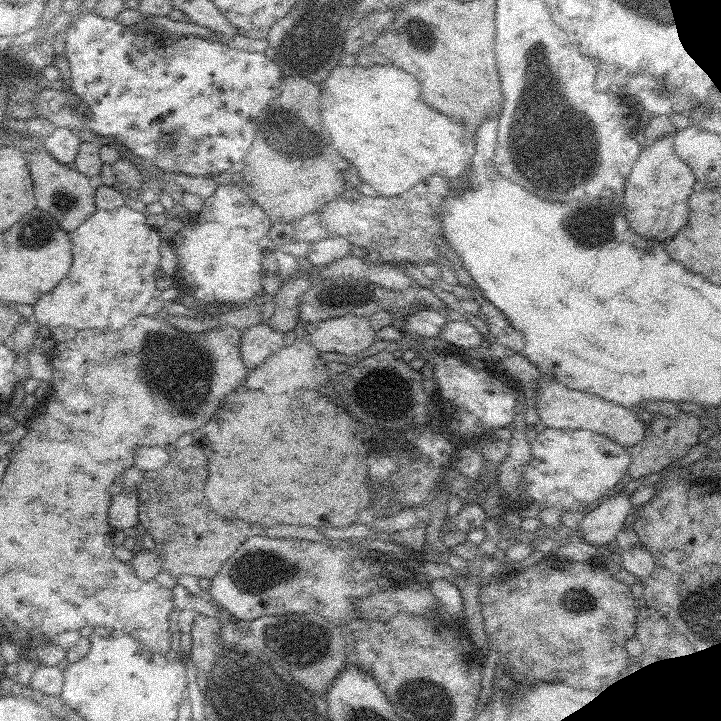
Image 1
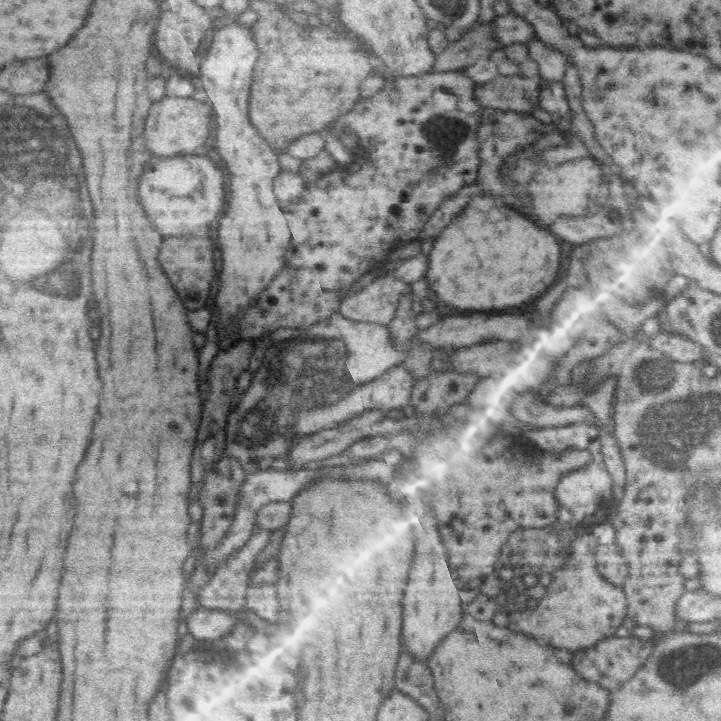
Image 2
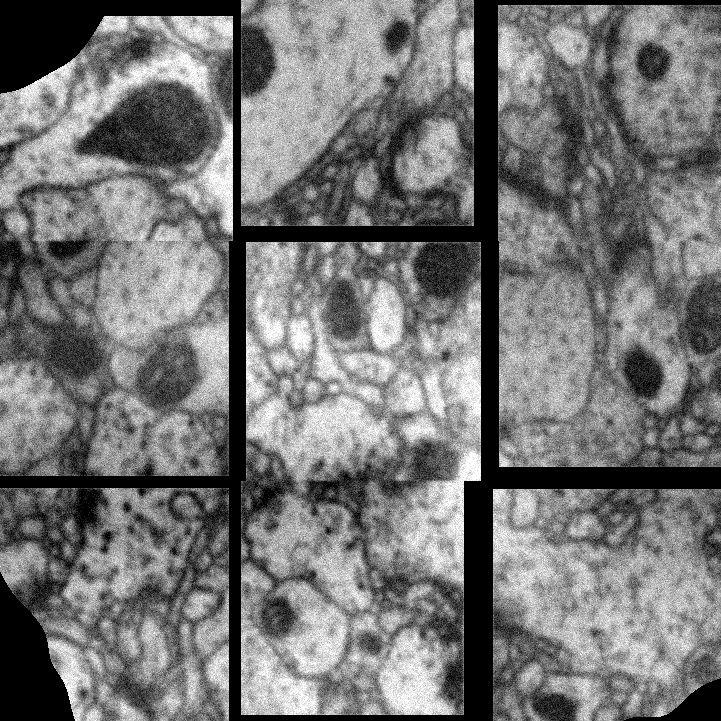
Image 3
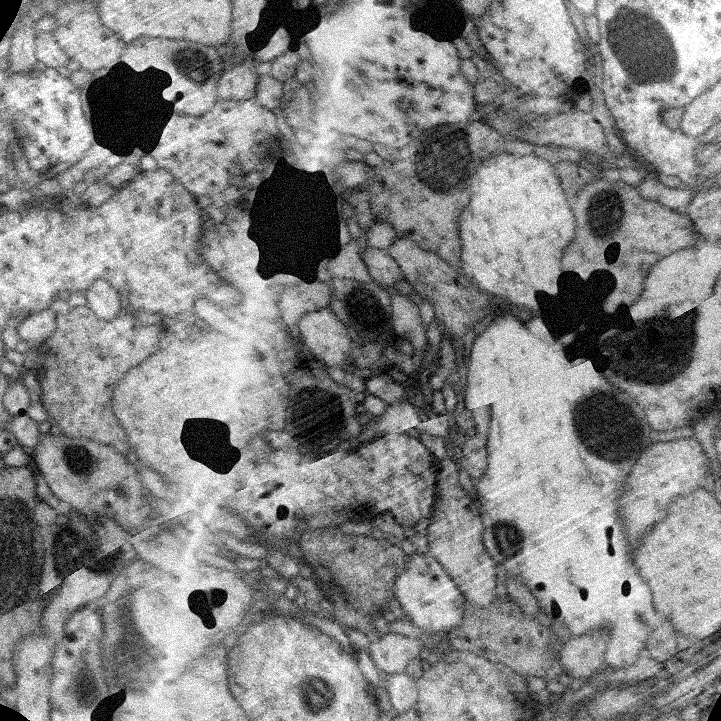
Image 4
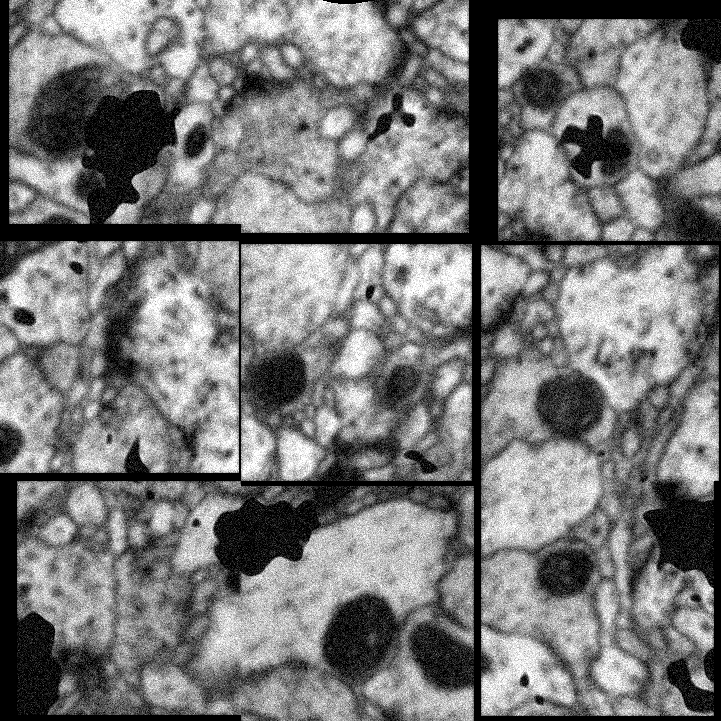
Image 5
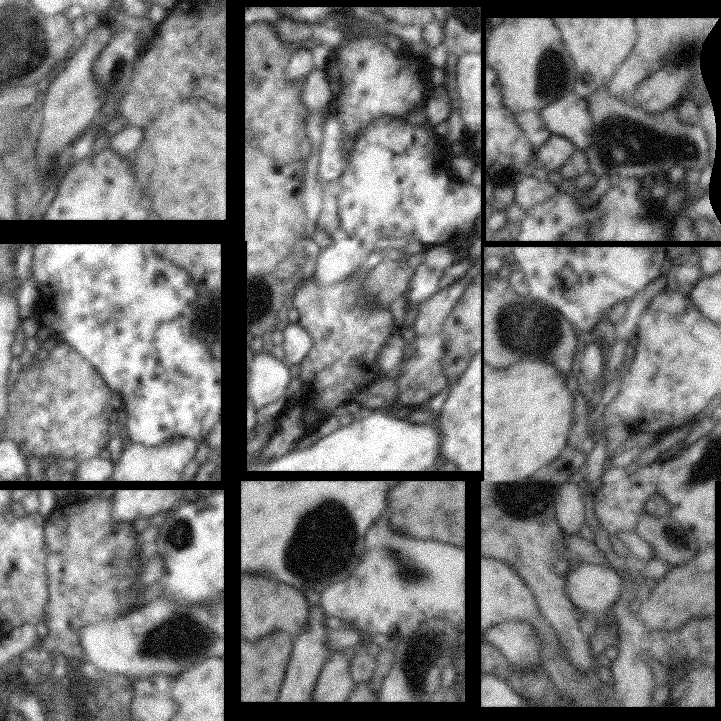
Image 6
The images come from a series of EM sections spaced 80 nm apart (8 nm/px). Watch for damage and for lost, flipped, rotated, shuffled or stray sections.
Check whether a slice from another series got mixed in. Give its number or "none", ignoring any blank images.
2

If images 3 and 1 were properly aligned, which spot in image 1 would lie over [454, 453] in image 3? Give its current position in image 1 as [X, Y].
[194, 392]

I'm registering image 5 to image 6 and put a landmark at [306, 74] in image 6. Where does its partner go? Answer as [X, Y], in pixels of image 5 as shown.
[349, 125]

